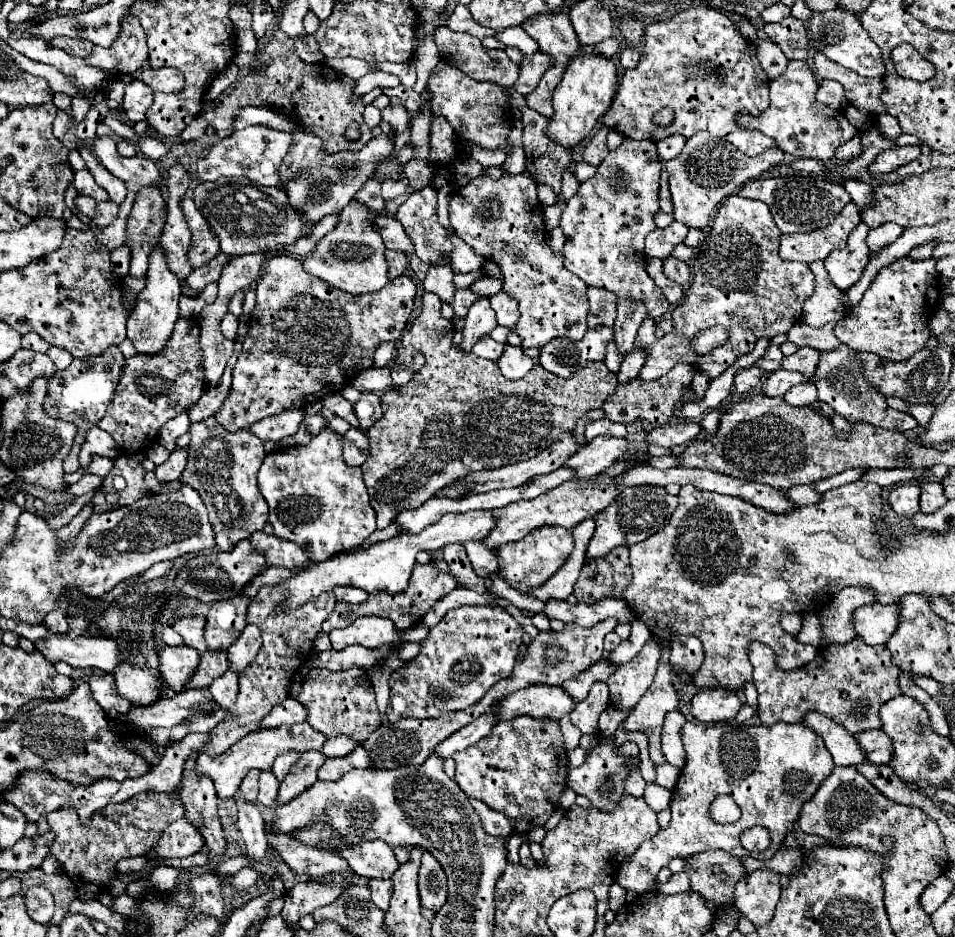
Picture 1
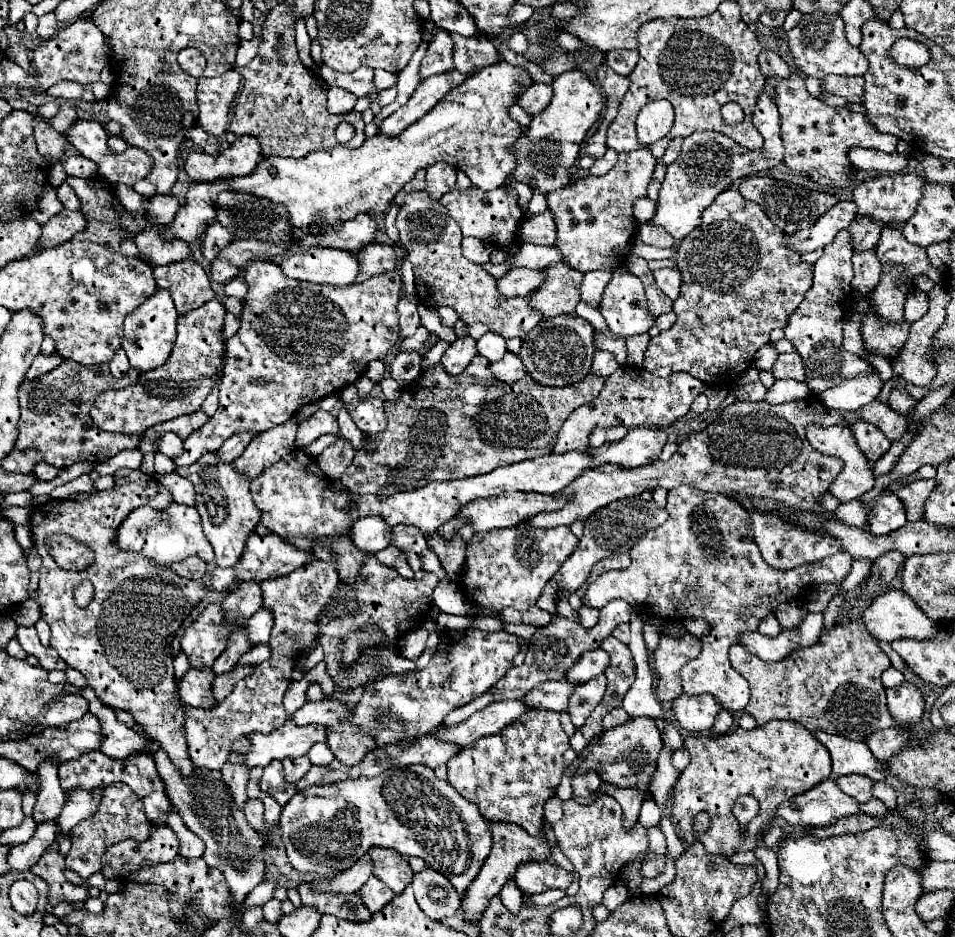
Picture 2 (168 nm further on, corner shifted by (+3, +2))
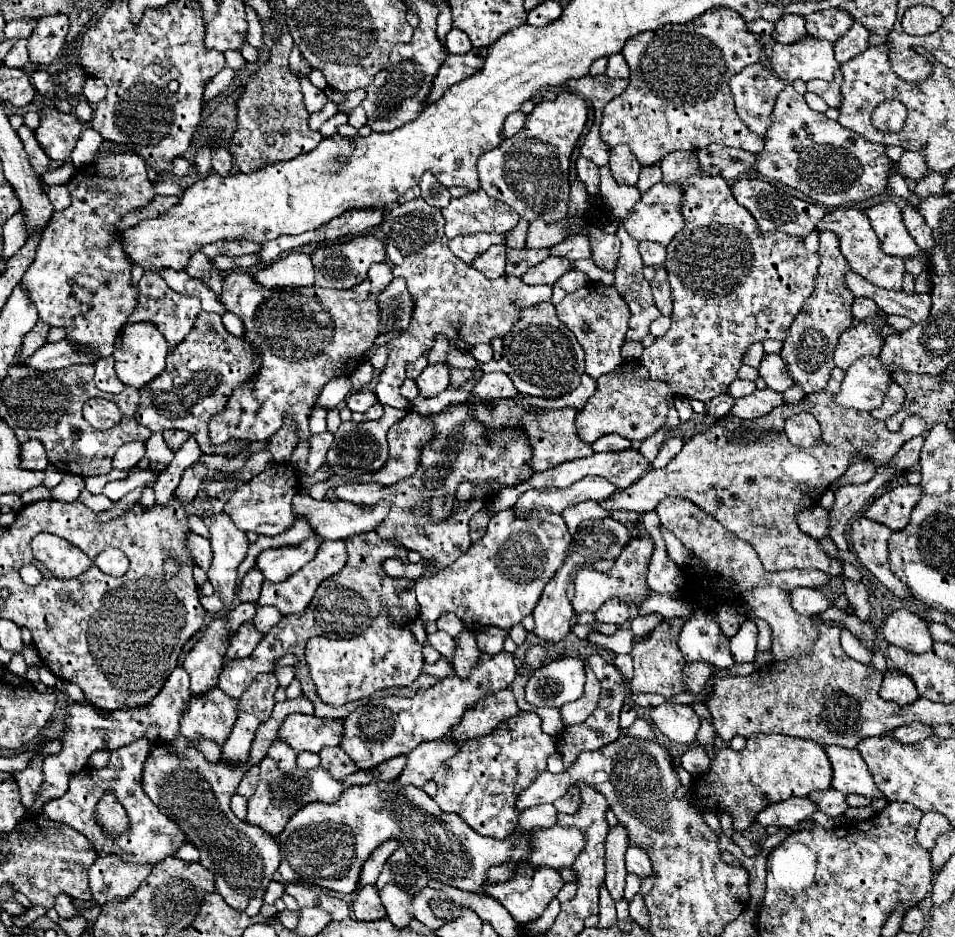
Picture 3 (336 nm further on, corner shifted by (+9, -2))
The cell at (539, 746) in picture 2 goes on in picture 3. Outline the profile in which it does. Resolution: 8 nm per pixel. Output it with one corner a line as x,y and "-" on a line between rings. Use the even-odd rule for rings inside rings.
520,711
514,719
502,721
490,735
466,741
458,755
446,759
432,777
438,785
434,801
446,813
456,813
476,833
506,839
518,825
514,801
542,771
546,759
556,753
554,737
542,733
540,717
532,711

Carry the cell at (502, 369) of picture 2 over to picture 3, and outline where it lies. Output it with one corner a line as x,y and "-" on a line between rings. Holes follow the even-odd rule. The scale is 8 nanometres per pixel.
486,373
472,389
472,395
480,399
504,399
514,397
516,393
514,383
504,373

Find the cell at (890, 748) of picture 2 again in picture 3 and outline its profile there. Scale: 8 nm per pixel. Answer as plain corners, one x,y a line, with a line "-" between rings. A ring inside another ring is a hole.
910,723
910,725
902,725
902,727
894,729
892,735
902,743
916,743
916,741
922,741
926,737
932,737
934,729
930,725
924,725
924,723

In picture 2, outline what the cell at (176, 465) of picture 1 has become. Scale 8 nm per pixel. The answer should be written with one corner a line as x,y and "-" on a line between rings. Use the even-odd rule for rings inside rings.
252,261
248,263
246,271
244,271
244,279
248,283
248,295
244,299
244,309
242,309
242,325
238,329
238,333
226,341
226,363
224,363
224,377
220,381
220,405
218,411
212,419
208,419
208,423
204,423
200,427
200,431
194,431
188,439
184,439
184,451
182,455
174,457
172,463
174,467
188,467
192,465
202,453
206,451
216,451
226,439
230,439
232,435
236,435
238,431
268,431
284,421
288,421
302,405
306,403
316,403
328,395
334,395
338,391
342,391
346,385
352,385
356,379
360,379
366,371
366,365
374,359
384,359
392,347
398,343
400,339
400,325
398,325
398,311
396,305
400,301
400,289
402,289
402,277
398,271
380,275
380,277
372,277
364,283
354,283
348,287
334,287
334,285
318,285
318,283
308,283
308,281
298,281
298,279
288,279
282,271
280,265
274,261

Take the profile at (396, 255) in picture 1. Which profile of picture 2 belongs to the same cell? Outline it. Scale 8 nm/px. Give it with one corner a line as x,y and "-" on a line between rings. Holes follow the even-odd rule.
372,243
370,247
364,247
362,251
358,251
358,259
360,259
358,281
366,281
374,275
390,273
398,263
398,255
394,247
386,243

